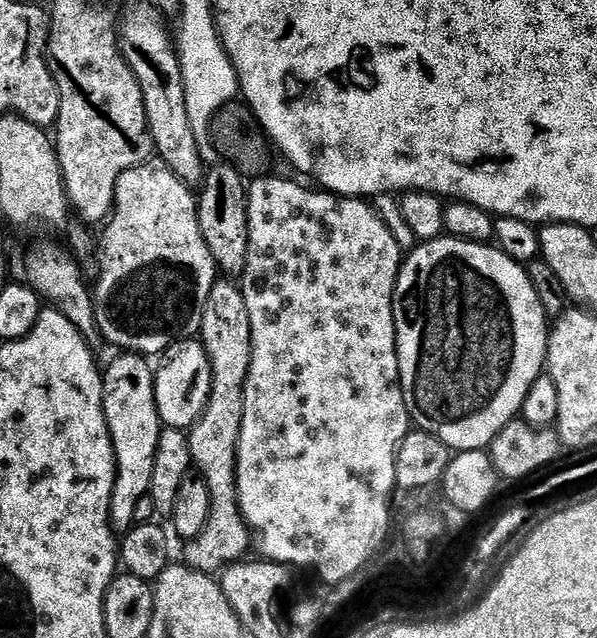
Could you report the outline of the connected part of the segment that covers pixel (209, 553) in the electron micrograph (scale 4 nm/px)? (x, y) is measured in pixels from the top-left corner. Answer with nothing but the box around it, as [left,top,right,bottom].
[183,278,252,574]

